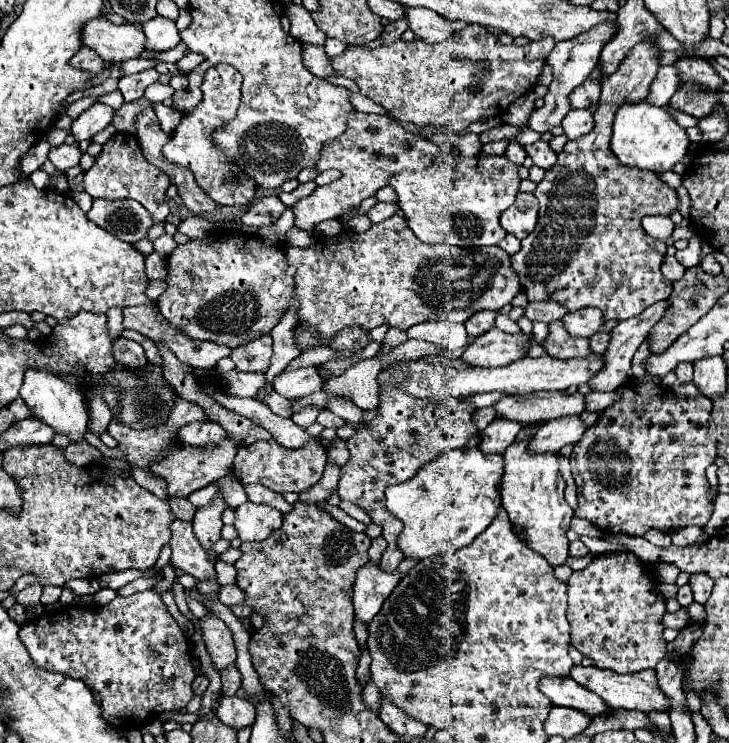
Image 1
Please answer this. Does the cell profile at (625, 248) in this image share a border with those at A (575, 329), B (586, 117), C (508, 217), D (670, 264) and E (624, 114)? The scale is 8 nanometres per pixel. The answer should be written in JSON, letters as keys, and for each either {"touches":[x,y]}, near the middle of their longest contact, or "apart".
{"A":{"touches":[592,307]},"B":{"touches":[586,134]},"C":{"touches":[537,217]},"D":{"touches":[662,272]},"E":{"touches":[612,134]}}

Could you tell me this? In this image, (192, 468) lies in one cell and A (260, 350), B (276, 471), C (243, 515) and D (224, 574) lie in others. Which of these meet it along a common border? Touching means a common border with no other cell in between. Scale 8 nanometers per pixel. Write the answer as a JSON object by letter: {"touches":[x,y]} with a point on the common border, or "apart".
{"A":"apart","B":{"touches":[233,459]},"C":"apart","D":"apart"}

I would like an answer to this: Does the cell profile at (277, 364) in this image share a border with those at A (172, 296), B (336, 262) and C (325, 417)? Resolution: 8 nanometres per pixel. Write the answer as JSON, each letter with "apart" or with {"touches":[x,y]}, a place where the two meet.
{"A":{"touches":[279,321]},"B":{"touches":[296,313]},"C":"apart"}

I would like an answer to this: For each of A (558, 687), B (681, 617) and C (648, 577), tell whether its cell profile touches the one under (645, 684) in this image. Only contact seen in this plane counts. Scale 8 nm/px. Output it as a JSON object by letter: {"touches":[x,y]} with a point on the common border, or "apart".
{"A":{"touches":[591,690]},"B":"apart","C":{"touches":[622,673]}}

